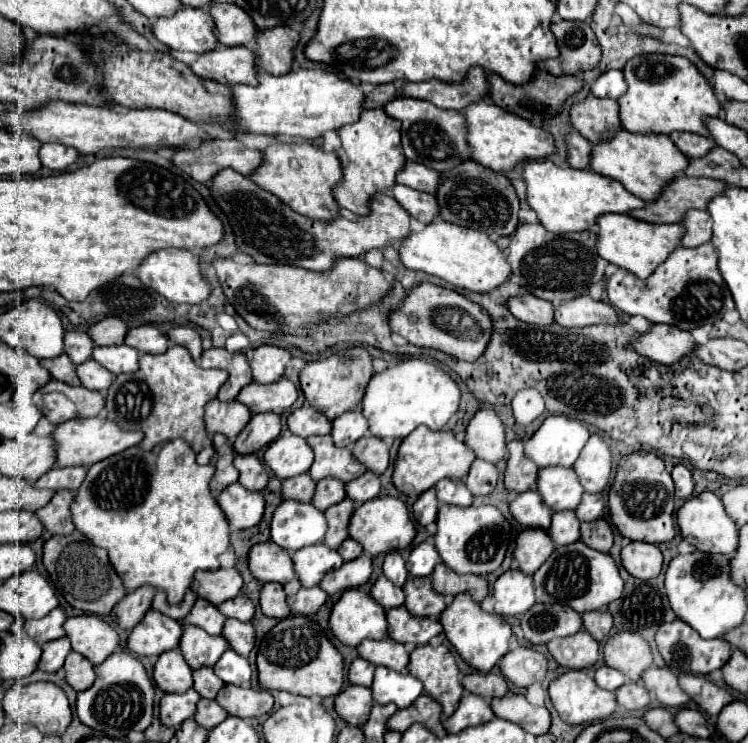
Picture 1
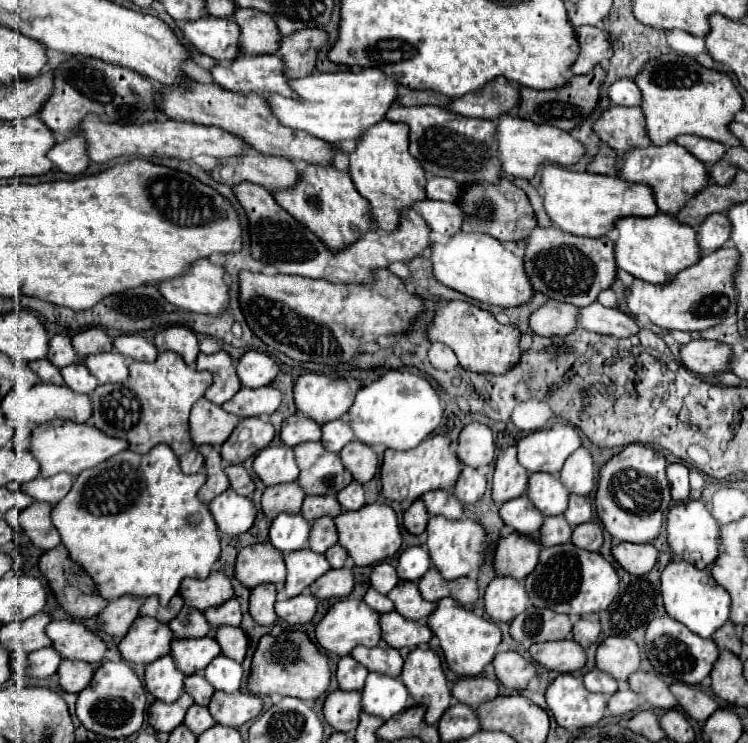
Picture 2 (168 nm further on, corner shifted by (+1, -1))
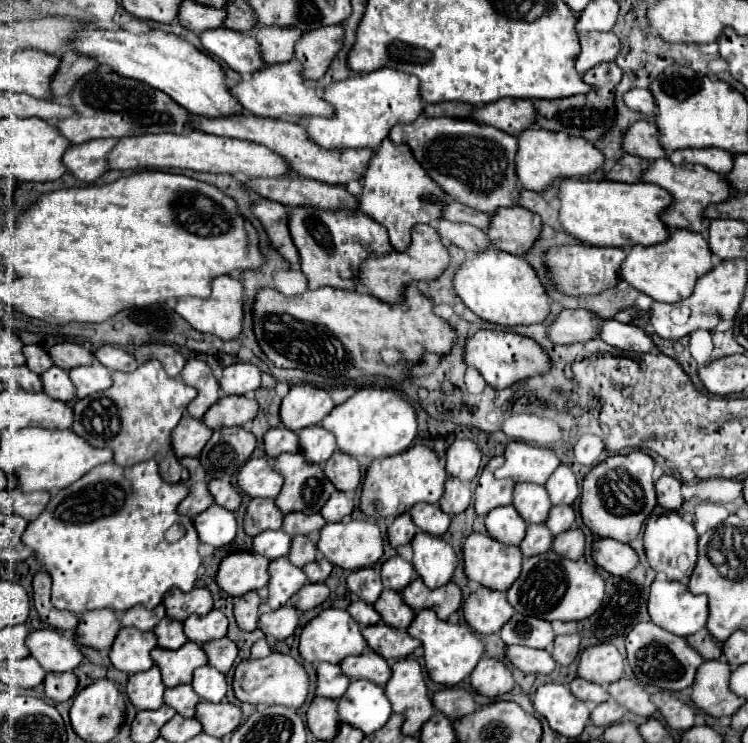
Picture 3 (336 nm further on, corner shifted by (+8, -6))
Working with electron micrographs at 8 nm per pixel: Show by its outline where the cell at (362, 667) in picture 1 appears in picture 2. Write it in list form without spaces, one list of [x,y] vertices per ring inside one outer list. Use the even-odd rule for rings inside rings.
[[[346,655],[338,661],[336,679],[342,691],[362,691],[368,677],[368,669],[364,669],[360,663],[354,661],[354,657]]]

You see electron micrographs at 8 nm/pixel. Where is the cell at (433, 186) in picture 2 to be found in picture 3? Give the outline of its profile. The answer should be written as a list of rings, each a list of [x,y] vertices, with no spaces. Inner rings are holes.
[[[451,200],[445,210],[443,210],[443,218],[449,220],[449,222],[463,222],[463,224],[471,224],[471,226],[477,226],[481,230],[487,230],[489,228],[489,222],[491,222],[491,216],[485,214],[485,212],[479,212],[479,210],[473,210],[461,202],[455,202]]]

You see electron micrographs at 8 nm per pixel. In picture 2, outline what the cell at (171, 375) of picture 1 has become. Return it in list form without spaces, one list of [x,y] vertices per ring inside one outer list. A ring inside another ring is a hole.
[[[164,351],[156,361],[132,361],[130,377],[124,383],[106,383],[96,387],[90,395],[92,399],[92,423],[110,437],[120,437],[130,443],[136,453],[148,453],[154,445],[166,443],[174,449],[180,459],[184,473],[198,473],[204,467],[204,457],[196,449],[190,437],[190,409],[204,397],[206,389],[212,385],[210,371],[198,371],[184,363],[174,351]]]

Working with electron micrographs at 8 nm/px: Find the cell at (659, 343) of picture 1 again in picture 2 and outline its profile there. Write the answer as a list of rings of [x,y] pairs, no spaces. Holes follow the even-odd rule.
[[[692,339],[680,347],[680,363],[702,377],[728,371],[728,355],[732,355],[730,345],[710,339]]]

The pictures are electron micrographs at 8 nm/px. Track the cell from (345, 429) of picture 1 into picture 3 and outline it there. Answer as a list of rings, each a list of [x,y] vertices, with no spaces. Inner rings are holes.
[[[309,426],[301,430],[299,434],[299,448],[305,460],[313,464],[325,464],[331,454],[337,450],[337,444],[333,440],[333,434],[323,430],[321,426]]]

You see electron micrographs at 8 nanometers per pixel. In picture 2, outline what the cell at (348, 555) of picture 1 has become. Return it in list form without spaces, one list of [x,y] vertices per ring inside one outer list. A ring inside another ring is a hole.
[[[334,545],[334,547],[330,547],[324,555],[326,555],[328,563],[330,563],[334,569],[344,567],[344,563],[346,563],[346,559],[348,559],[348,553],[346,553],[346,549],[344,549],[342,545]]]

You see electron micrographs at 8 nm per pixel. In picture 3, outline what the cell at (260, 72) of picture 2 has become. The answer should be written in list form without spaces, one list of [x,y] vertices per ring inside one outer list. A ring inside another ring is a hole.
[[[297,60],[267,66],[243,78],[235,88],[231,88],[231,92],[241,102],[241,106],[255,116],[287,118],[295,122],[301,122],[303,118],[309,118],[309,116],[323,116],[323,118],[333,116],[333,106],[327,100],[323,100],[315,88],[307,86],[305,78],[301,76],[301,64],[297,64]]]

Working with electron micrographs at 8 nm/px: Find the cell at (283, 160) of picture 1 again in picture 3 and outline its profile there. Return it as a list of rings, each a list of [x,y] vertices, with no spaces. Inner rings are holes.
[[[291,208],[289,228],[297,250],[301,252],[301,270],[309,280],[309,288],[323,286],[355,290],[359,286],[359,266],[369,256],[385,256],[393,252],[387,232],[381,224],[369,220],[365,214],[355,216],[345,212],[327,212],[315,208]]]

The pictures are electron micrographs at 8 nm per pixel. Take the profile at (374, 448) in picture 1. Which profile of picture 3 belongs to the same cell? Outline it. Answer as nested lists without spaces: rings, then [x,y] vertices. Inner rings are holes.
[[[339,450],[327,460],[323,472],[333,482],[333,486],[341,492],[353,492],[361,480],[357,460],[353,456],[339,452]]]

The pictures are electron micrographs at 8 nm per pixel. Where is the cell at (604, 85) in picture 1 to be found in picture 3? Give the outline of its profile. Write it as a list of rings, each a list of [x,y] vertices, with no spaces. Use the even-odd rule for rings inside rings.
[[[631,90],[625,94],[625,104],[631,110],[637,110],[641,114],[653,114],[657,110],[657,104],[653,104],[653,94],[649,90]]]

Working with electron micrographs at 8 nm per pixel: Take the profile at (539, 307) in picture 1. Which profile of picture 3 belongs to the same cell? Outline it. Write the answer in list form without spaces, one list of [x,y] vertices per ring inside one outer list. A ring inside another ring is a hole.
[[[563,310],[549,328],[549,338],[555,344],[587,342],[597,338],[599,324],[601,320],[591,310]]]

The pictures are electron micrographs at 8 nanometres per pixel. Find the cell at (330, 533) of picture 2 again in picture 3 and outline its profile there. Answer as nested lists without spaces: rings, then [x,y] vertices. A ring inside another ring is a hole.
[[[293,536],[291,540],[291,550],[289,550],[289,560],[295,564],[295,566],[305,566],[309,562],[315,560],[315,554],[317,554],[317,546],[315,542],[309,538],[309,536]]]

